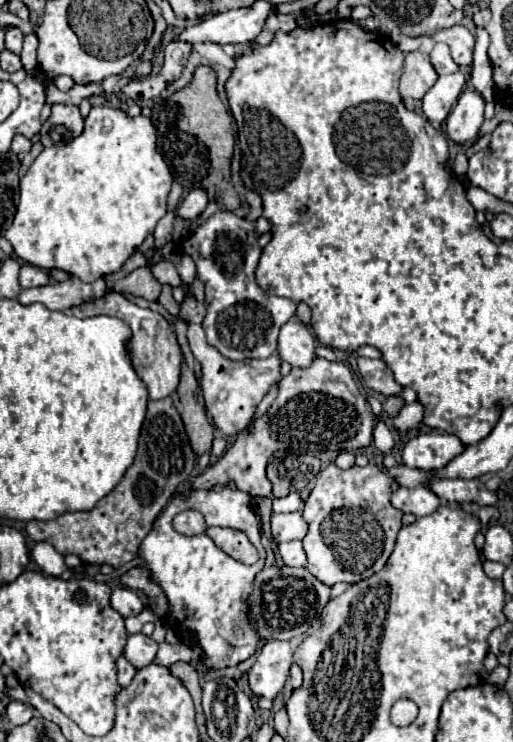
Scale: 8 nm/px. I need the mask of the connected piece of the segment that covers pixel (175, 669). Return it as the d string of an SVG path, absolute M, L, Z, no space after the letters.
M178 661L170 667L170 671L180 677L186 685L186 689L190 691L192 699L194 699L194 705L196 705L196 714L200 714L202 711L202 705L200 705L200 699L202 699L202 687L200 687L200 673L196 671L194 665L190 663L184 663L184 661Z

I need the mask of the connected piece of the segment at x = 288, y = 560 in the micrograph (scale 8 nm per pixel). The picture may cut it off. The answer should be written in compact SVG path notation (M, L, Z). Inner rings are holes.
M288 541L278 545L280 557L288 567L304 567L306 565L306 555L302 549L302 541Z

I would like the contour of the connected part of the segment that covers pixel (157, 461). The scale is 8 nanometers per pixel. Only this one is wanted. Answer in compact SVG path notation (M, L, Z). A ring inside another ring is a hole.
M170 397L148 401L148 413L140 431L140 445L134 463L124 473L122 481L98 501L90 511L64 513L52 521L30 521L26 525L28 537L34 541L48 541L60 555L76 555L82 563L120 567L138 555L142 539L152 529L156 515L172 499L176 487L190 475L196 455L190 449L182 419Z

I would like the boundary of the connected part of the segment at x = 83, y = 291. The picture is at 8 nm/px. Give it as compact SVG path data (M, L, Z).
M70 277L64 283L48 283L44 287L34 287L34 289L24 289L18 295L18 301L28 305L28 303L42 303L48 309L56 311L66 311L74 305L82 305L86 301L100 299L108 291L106 281L98 279L94 285L92 283L80 283L80 279Z

